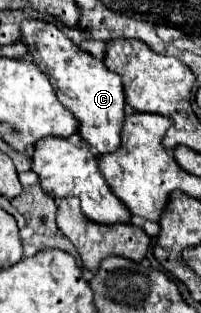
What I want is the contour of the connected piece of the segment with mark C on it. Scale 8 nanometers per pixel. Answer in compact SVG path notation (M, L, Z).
M43 19L23 21L23 41L29 45L33 61L55 85L59 101L79 119L79 133L95 153L115 153L121 147L125 119L125 85L101 59L79 49L55 23Z

